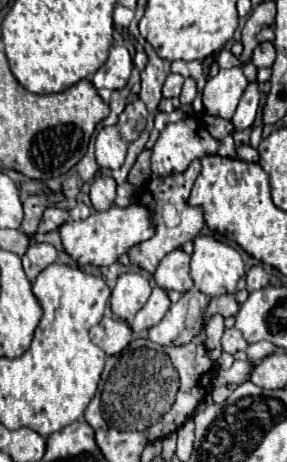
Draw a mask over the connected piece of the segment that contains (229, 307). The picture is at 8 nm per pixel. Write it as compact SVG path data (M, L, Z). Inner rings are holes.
M222 295L222 297L214 297L210 303L208 303L208 309L206 309L206 319L210 319L214 313L222 313L224 317L230 317L230 315L236 315L240 309L240 305L234 301L234 295Z

